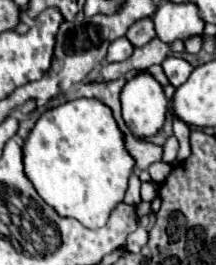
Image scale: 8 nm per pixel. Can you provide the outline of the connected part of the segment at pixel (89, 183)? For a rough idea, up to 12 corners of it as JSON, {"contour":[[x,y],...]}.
{"contour":[[66,101],[22,145],[60,217],[106,225],[136,165],[112,109]]}

